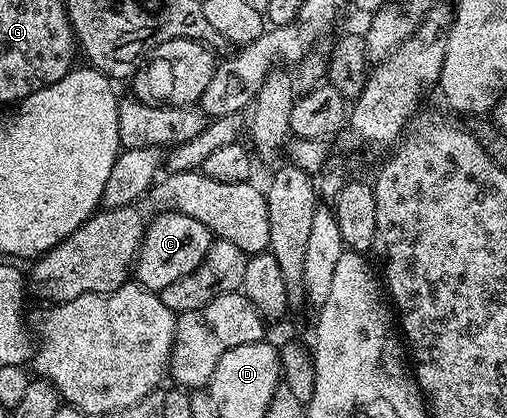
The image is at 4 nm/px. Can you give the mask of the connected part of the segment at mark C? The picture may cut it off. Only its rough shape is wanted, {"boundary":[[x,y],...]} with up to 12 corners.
{"boundary":[[159,212],[147,224],[132,270],[161,294],[200,267],[210,229]]}

